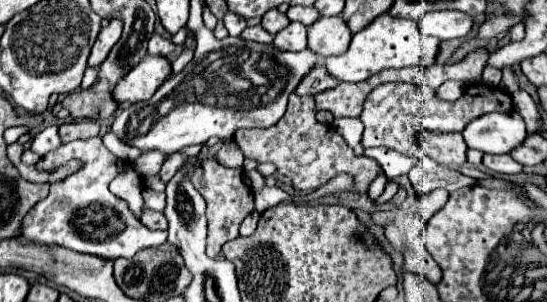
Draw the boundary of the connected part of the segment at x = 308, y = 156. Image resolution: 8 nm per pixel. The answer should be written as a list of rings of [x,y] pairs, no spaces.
[[[291,94],[289,96],[287,112],[285,112],[285,116],[275,126],[265,128],[265,130],[239,130],[239,132],[235,132],[233,140],[237,142],[237,146],[241,148],[241,152],[243,152],[245,158],[251,158],[255,162],[271,162],[271,164],[275,164],[277,166],[277,172],[283,174],[283,176],[287,176],[293,182],[293,188],[295,190],[315,190],[315,188],[323,186],[327,180],[331,180],[333,176],[337,176],[339,172],[349,172],[355,178],[353,192],[367,192],[371,180],[381,172],[381,166],[375,160],[371,160],[371,158],[355,156],[353,150],[349,148],[349,144],[331,126],[319,124],[315,120],[313,108],[315,108],[313,96],[297,96],[297,94]]]

